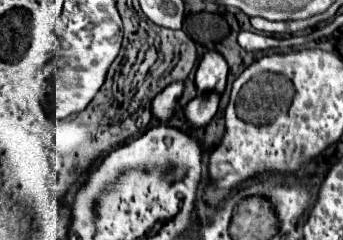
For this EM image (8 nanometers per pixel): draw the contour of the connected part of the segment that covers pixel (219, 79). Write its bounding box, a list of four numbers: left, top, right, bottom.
[196,51,228,93]

